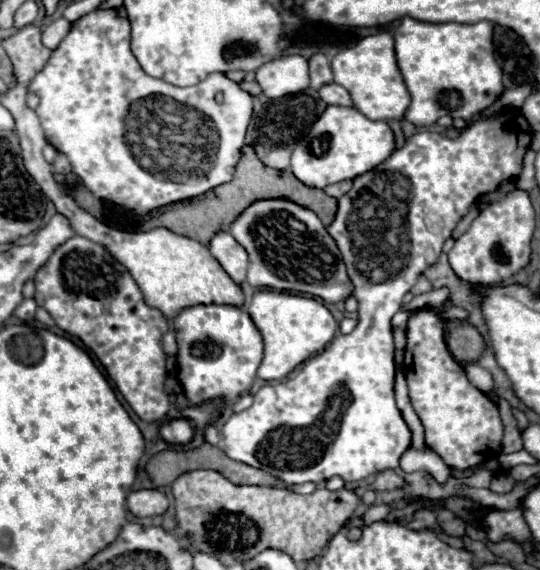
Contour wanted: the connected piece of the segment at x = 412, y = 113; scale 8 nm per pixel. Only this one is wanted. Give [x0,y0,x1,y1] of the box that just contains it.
[394,18,504,126]

